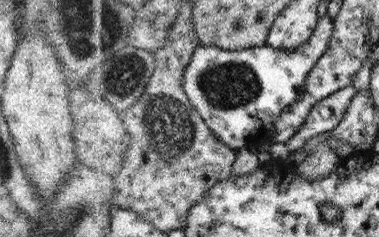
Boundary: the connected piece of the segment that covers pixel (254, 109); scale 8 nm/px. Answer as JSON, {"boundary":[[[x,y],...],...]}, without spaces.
{"boundary":[[[323,17],[315,35],[300,49],[277,49],[276,46],[265,45],[227,50],[221,46],[201,45],[186,71],[184,79],[186,92],[221,141],[237,151],[248,146],[257,148],[262,141],[271,138],[277,132],[276,125],[280,117],[301,101],[307,93],[311,72],[328,52],[335,28],[336,18]]]}

